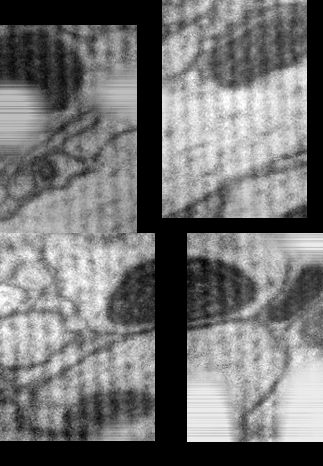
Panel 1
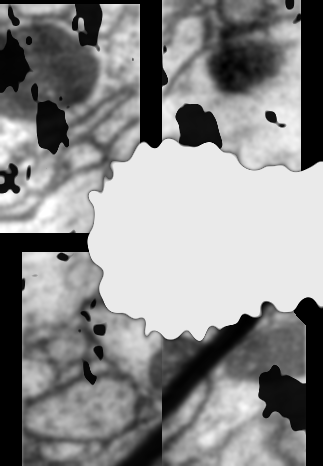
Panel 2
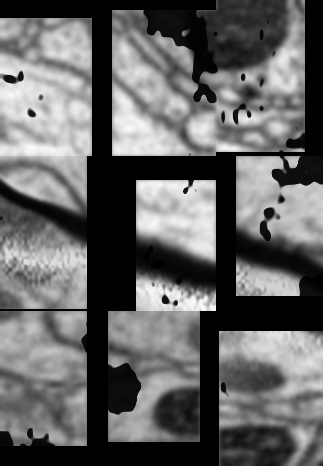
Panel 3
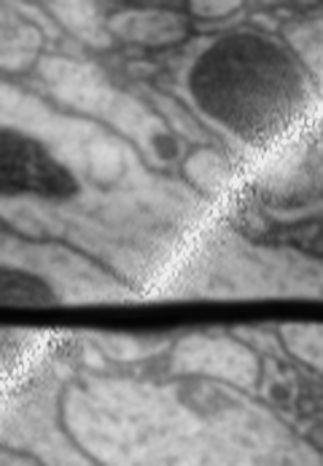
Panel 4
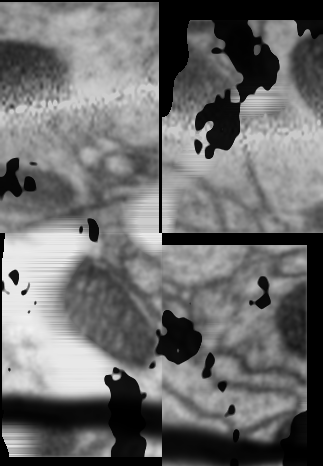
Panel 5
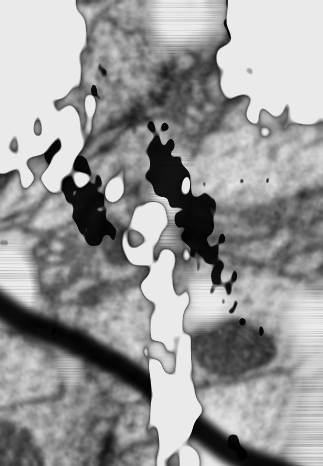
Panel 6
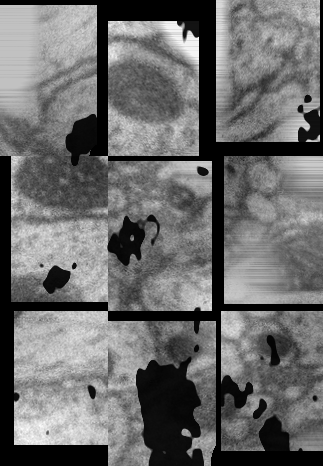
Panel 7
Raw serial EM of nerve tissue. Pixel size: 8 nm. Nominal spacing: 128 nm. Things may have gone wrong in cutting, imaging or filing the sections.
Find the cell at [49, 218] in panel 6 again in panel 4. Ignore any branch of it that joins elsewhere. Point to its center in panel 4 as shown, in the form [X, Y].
[83, 86]

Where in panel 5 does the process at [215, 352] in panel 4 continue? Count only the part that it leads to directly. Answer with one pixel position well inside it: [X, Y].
[154, 121]

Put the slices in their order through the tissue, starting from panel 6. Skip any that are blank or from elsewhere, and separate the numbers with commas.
6, 7, 5, 1, 2, 3, 4

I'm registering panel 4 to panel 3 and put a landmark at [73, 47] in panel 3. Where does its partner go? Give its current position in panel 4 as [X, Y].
[90, 88]

